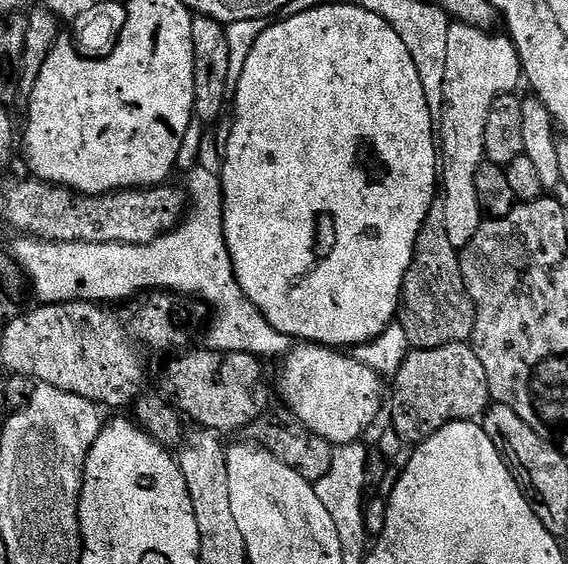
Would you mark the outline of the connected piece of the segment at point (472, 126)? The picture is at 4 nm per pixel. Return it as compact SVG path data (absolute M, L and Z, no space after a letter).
M464 22L449 25L446 36L446 92L444 93L444 110L438 116L438 146L442 151L442 202L444 198L444 218L442 224L450 238L450 243L463 248L475 242L482 225L482 211L478 204L478 192L474 188L474 176L486 160L486 120L490 120L490 108L496 99L504 94L513 93L516 85L522 82L520 57L516 45L503 33L478 30Z

